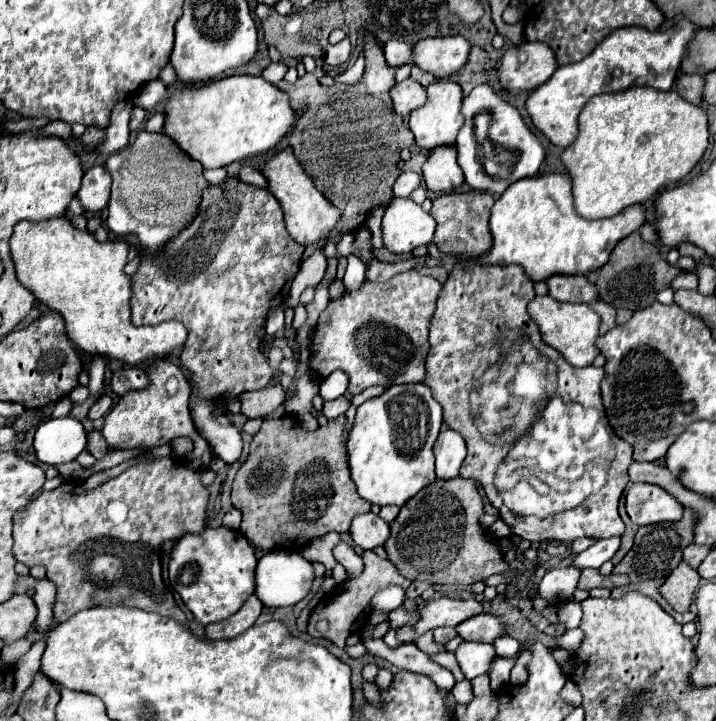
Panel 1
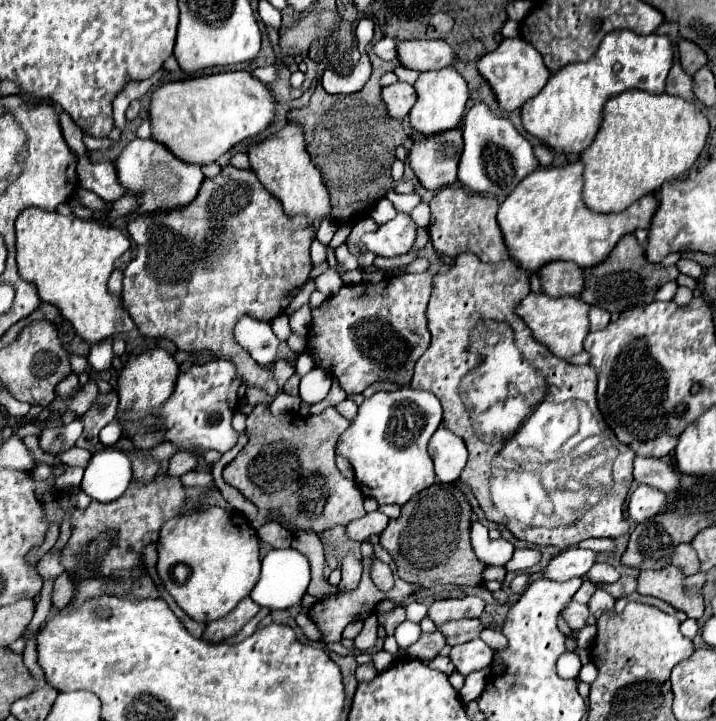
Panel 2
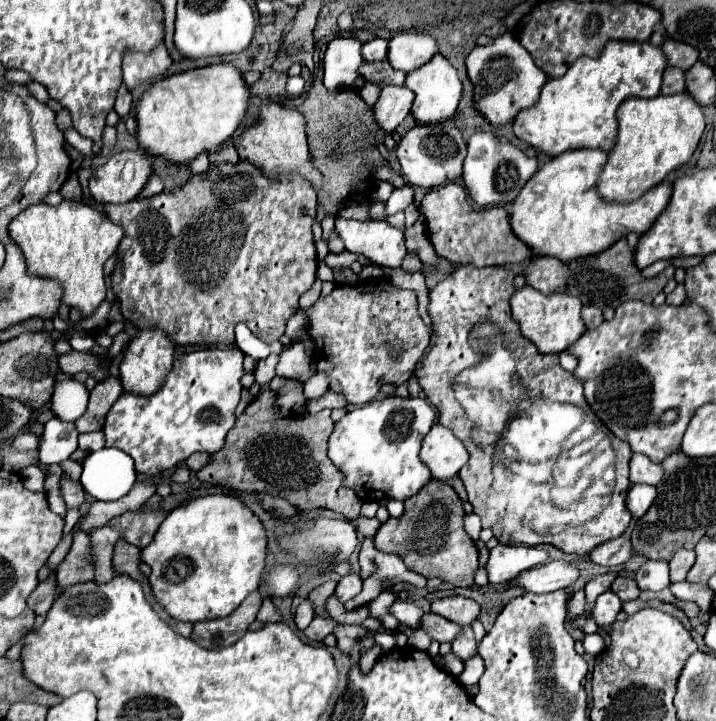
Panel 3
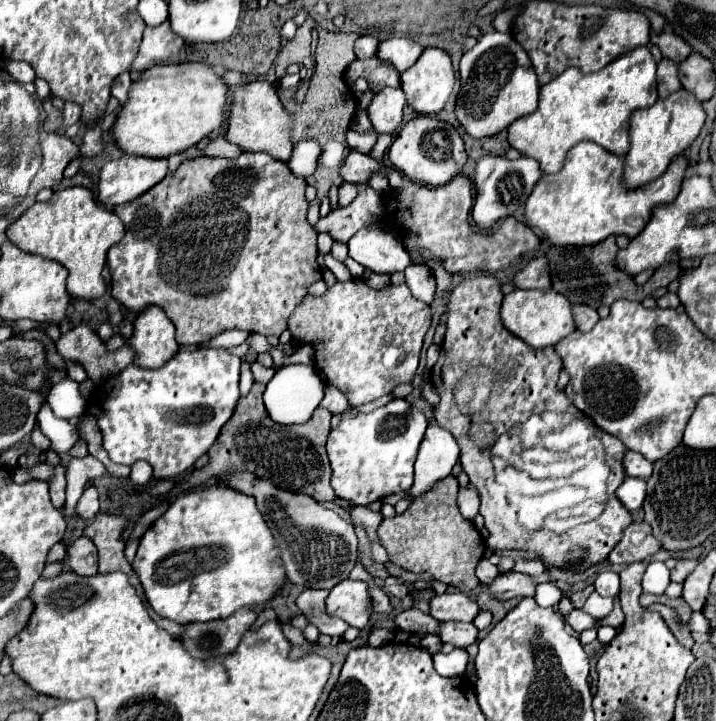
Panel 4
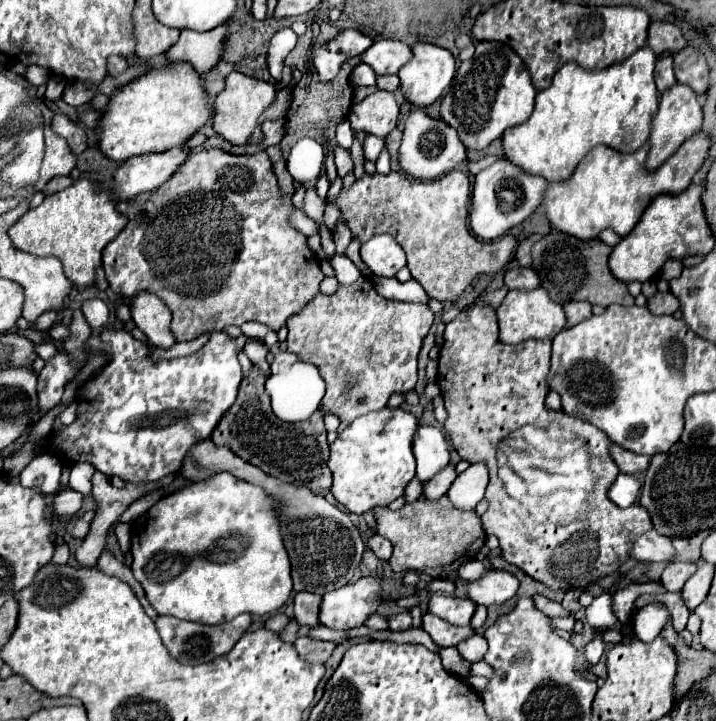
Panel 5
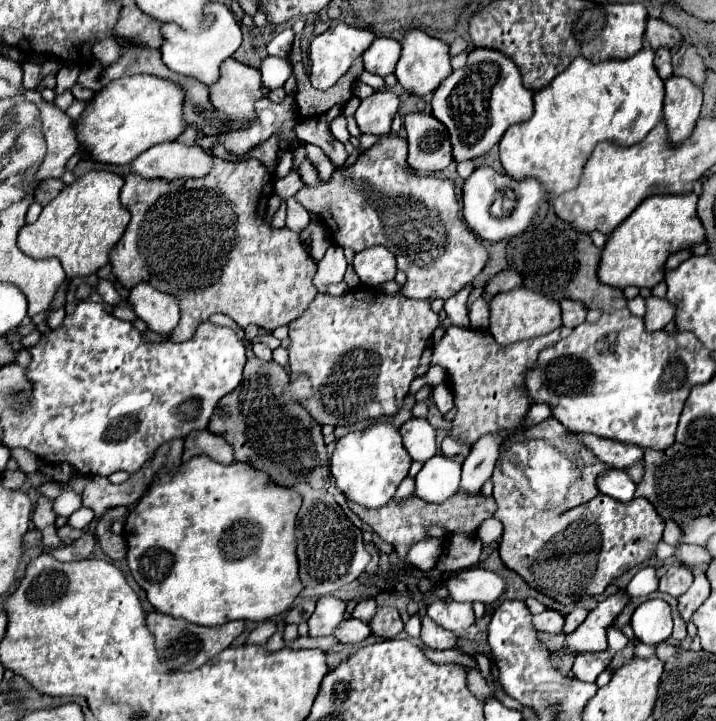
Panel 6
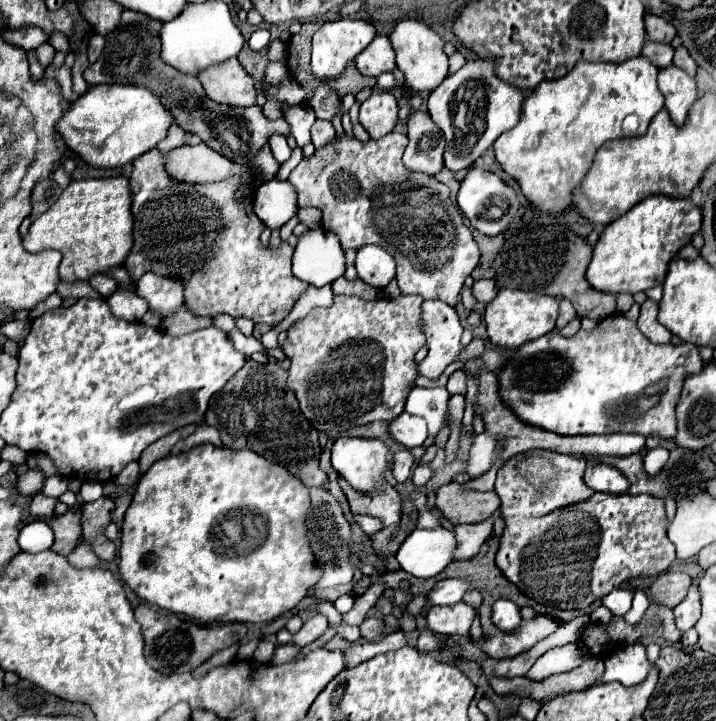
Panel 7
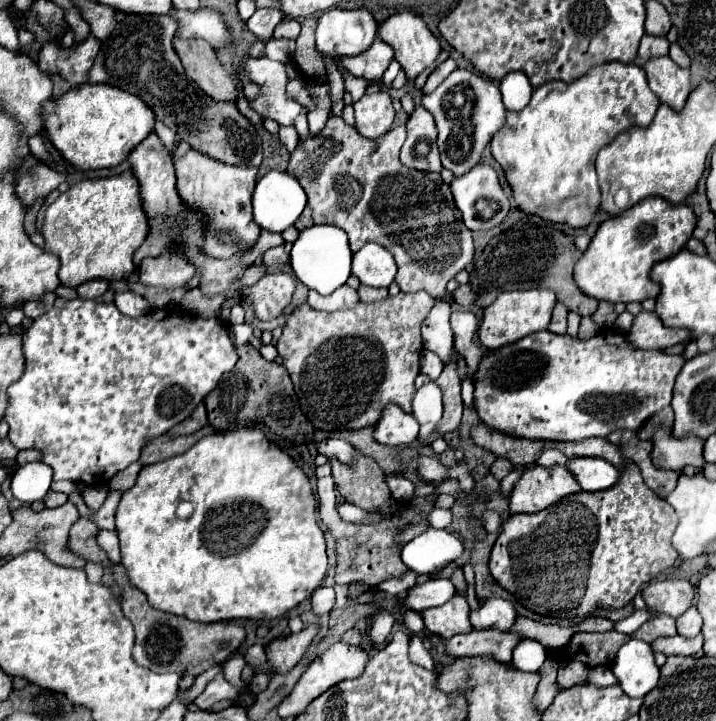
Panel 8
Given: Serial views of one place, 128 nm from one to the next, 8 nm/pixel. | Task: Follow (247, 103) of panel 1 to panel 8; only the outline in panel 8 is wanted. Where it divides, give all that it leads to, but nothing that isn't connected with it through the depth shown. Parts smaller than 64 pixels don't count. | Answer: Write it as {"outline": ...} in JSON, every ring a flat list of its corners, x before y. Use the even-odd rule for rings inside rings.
{"outline":[[82,84,68,90,62,98,54,100,44,114,44,128,52,144,64,158,82,170,116,168,128,154,154,132,156,116,138,96,108,86,108,84]]}

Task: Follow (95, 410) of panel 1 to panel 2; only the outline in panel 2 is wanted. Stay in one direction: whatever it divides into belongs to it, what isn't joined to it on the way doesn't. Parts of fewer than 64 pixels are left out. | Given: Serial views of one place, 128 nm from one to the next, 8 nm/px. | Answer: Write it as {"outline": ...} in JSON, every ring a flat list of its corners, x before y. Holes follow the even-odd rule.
{"outline":[[90,380,86,386,82,386,74,394,74,398,69,400,68,408,72,412,76,412,76,416,82,416,82,414,86,414,92,408,96,398,98,398,98,386,96,386,96,382]]}

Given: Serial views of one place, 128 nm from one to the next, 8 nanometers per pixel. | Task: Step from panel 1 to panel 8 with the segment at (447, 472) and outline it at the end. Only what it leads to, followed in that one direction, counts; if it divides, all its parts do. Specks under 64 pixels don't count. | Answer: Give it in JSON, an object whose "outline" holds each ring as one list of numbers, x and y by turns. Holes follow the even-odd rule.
{"outline":[[390,406,386,412,382,412,382,420,376,424,374,438,386,446,408,446,418,438,418,428,420,424,412,414]]}

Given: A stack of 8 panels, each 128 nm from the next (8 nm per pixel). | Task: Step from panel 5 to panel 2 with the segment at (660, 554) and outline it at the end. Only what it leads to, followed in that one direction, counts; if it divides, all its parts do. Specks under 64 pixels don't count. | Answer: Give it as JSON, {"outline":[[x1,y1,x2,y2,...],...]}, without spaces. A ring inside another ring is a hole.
{"outline":[[590,538,590,540,582,540,578,546,594,550,594,552,608,552,608,550,614,550,614,540,612,538]]}

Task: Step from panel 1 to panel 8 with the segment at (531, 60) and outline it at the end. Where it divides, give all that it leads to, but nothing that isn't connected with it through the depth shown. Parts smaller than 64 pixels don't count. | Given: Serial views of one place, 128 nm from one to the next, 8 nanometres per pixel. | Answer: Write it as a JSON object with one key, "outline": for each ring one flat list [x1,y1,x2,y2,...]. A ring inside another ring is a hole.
{"outline":[[456,68,432,94,424,94,422,106,434,116,442,166,454,172,454,176,462,176,472,166,476,166,480,162,482,150,506,124,506,108,498,84,480,76,478,72,462,68]]}

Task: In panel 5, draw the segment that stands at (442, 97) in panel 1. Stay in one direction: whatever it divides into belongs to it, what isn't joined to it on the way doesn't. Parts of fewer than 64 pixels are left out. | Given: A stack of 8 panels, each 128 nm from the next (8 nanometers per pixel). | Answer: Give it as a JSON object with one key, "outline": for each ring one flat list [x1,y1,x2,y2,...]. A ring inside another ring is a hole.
{"outline":[[418,42,418,44,414,44,412,60,408,64,404,64,398,72,400,90,412,106,432,106,438,98,442,98,444,90,450,86,454,72,456,72,456,62,448,50,434,46,434,44]]}

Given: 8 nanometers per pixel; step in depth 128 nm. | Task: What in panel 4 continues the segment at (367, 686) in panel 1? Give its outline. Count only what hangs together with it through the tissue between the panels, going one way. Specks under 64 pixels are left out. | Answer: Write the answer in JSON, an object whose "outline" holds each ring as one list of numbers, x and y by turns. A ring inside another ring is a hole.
{"outline":[[374,628,374,630,370,632,368,644,374,646,374,648,380,648,380,646,384,646,384,644,390,644,392,640,394,640,394,632,384,630,384,628]]}

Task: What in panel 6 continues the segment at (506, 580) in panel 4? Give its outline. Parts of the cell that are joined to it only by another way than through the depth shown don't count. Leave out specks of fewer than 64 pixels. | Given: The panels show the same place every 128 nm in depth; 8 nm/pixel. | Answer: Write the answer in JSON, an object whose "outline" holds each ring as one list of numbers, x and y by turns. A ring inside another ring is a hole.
{"outline":[[478,566,456,572,446,580,446,586,452,600,482,602,484,606,496,602,506,590,506,582,502,576]]}

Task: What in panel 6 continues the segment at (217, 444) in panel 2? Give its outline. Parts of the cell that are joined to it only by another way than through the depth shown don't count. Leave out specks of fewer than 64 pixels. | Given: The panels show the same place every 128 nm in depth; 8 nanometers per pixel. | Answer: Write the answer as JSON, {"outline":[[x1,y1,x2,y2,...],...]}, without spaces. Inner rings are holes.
{"outline":[[84,300,84,302,78,302,76,310,72,316,66,316,62,328,58,330,50,330,48,334,44,334,40,338,40,342,30,348,30,354,32,354,32,362,28,364,28,378,32,380,32,398,30,398,30,404,20,410,20,412,14,412,14,410,6,410,4,416,2,416,2,422,4,422,4,446,8,448,26,448,30,452,34,452,40,460,46,460,46,462,68,462,72,464,78,472,86,474,86,476,110,476,114,472,128,472,128,474,136,474,148,460,152,460,152,456,156,454,156,450,170,442,170,440,176,440,176,438,186,438,192,430,206,430,208,428,208,422,210,422,210,416,214,414,218,402,230,394,242,380,242,368,246,364,246,354,244,354,244,342,238,338,236,330,234,328,228,328,228,326,216,326,212,322,204,322,202,326,198,326,194,338,186,340,186,342,158,342,158,344,148,344,142,334,132,326,132,322,122,322,118,318,114,318,112,314,108,314,104,310,102,304,98,302,90,302,90,300]]}

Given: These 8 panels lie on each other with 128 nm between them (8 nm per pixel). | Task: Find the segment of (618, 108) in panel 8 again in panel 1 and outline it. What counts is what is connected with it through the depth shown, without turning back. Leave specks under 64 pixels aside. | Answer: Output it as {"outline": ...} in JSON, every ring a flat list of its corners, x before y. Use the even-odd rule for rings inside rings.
{"outline":[[680,20,668,30,646,30,638,26,614,30,582,62,558,66,548,82,530,92,526,108,534,120,534,126,542,130,552,144,566,148,578,134,578,112,592,96,620,92,630,86,654,86,656,90,670,90,676,82,694,32,696,26,690,20]]}

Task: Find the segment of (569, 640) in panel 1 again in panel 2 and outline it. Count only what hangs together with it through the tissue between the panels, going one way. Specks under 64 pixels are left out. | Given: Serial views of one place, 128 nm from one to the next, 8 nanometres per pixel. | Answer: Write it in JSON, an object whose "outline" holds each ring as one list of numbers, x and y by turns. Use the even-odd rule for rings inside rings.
{"outline":[[586,626,584,630,580,630,580,632,576,634,576,646,578,646,578,648,588,648,588,646,590,646,590,640,594,638,594,632,596,632,594,626]]}

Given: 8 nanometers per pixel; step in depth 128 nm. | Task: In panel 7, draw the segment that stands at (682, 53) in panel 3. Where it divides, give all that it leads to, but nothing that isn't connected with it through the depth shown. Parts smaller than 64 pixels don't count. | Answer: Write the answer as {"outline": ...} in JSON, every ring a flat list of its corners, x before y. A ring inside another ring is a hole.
{"outline":[[646,14,644,20,646,20,646,34,648,34,648,40,670,44,672,38,676,36,676,28,674,28,670,22,666,22,664,18,654,16,654,14]]}

